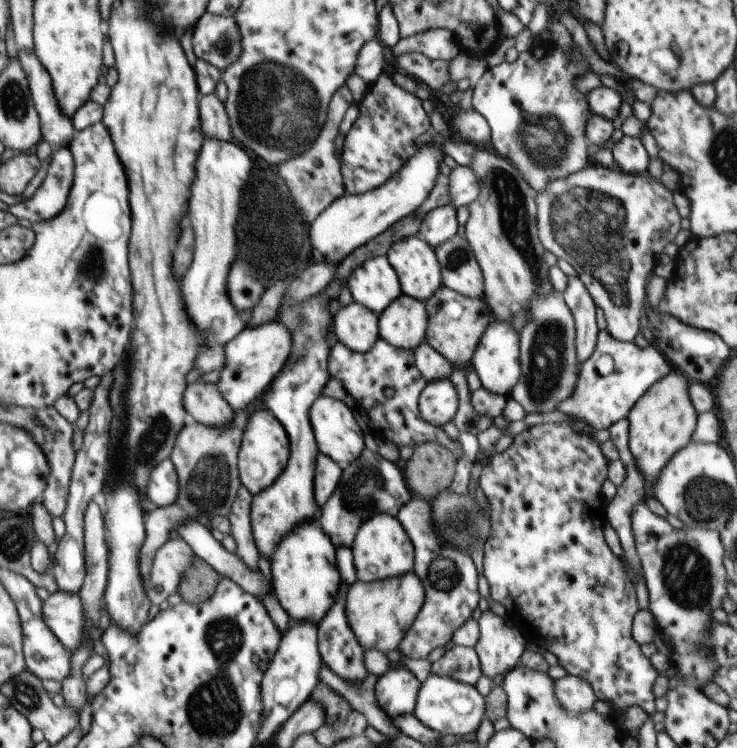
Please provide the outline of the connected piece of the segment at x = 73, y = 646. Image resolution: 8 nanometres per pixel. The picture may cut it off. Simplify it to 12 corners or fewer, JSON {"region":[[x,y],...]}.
{"region":[[58,590],[43,602],[43,619],[71,652],[102,641],[88,631],[79,592]]}

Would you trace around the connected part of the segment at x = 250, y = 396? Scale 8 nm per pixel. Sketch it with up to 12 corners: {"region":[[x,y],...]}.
{"region":[[278,320],[224,345],[217,383],[245,409],[284,368],[292,345]]}

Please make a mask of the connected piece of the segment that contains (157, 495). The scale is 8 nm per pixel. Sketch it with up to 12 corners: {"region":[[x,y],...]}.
{"region":[[170,460],[151,470],[145,493],[154,507],[177,502],[179,478]]}

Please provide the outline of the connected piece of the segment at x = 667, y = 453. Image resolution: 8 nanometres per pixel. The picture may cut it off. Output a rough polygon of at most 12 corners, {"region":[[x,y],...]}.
{"region":[[676,369],[630,409],[629,449],[653,496],[698,412]]}

